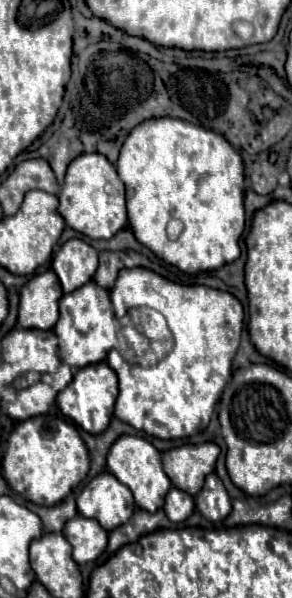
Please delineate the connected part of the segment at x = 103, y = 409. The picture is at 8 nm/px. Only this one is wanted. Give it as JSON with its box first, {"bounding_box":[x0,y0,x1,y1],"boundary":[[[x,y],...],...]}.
{"bounding_box":[58,363,118,435],"boundary":[[[96,363],[94,367],[84,367],[76,371],[72,383],[58,393],[58,407],[60,411],[70,417],[76,425],[80,425],[84,431],[98,435],[102,433],[114,413],[114,403],[118,397],[118,375],[106,365],[106,363]]]}

